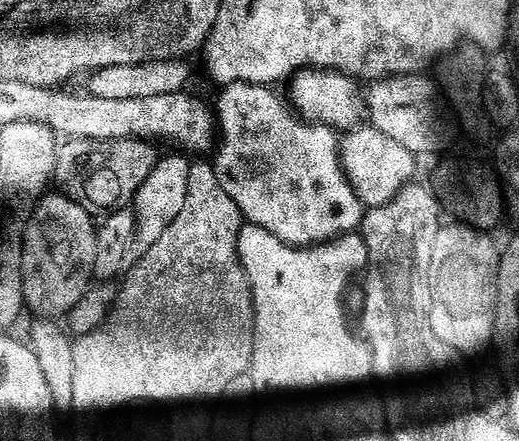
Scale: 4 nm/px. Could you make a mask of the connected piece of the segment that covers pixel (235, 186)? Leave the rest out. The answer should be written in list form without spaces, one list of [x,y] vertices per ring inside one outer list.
[[[228,83],[222,88],[223,91],[219,95],[219,107],[217,106],[217,150],[214,152],[213,166],[215,168],[215,176],[221,185],[221,189],[225,189],[225,193],[237,205],[237,209],[243,215],[244,220],[250,226],[260,227],[273,235],[273,237],[288,243],[296,249],[306,249],[316,245],[322,245],[338,239],[342,236],[349,235],[360,230],[365,214],[363,202],[357,197],[357,193],[351,187],[351,182],[347,180],[347,175],[343,171],[343,161],[339,158],[339,148],[341,139],[336,132],[330,127],[321,127],[318,123],[309,123],[304,121],[293,110],[290,102],[286,98],[283,99],[278,95],[278,90],[272,89],[267,85],[258,83]]]

